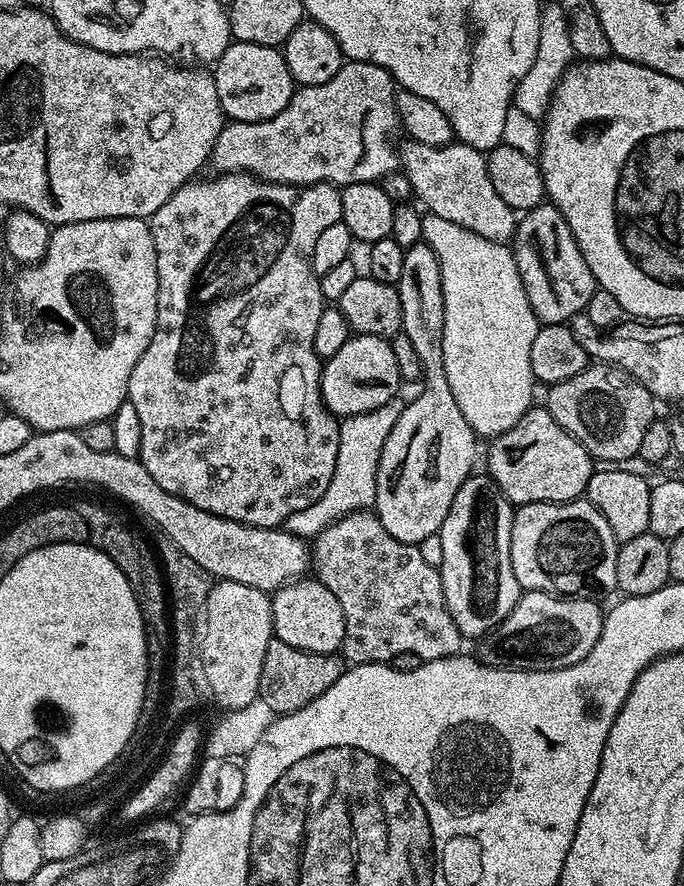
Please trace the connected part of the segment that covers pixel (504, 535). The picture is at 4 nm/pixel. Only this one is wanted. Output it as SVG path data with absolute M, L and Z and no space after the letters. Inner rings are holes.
M473 474L454 494L454 502L450 506L450 514L442 522L438 533L440 540L440 581L446 598L446 606L450 610L450 618L454 618L454 626L458 626L461 637L476 636L483 638L492 629L499 626L514 610L520 601L522 589L518 578L514 578L514 566L510 562L510 530L512 529L512 513L514 506L502 494L502 490L487 474Z

